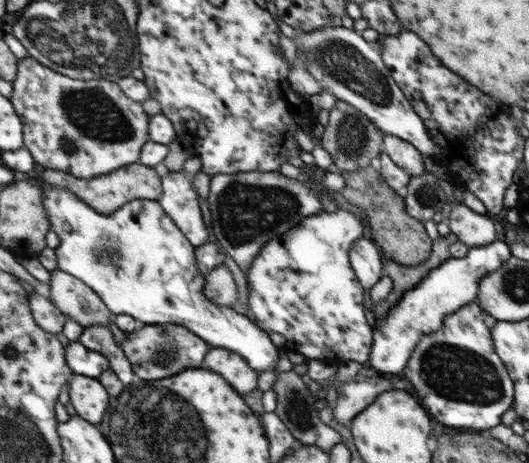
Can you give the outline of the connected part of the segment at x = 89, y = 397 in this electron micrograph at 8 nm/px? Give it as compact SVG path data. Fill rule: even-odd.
M73 375L71 383L68 383L68 400L75 410L75 415L99 425L109 405L109 393L105 393L105 390L105 386L96 378Z

